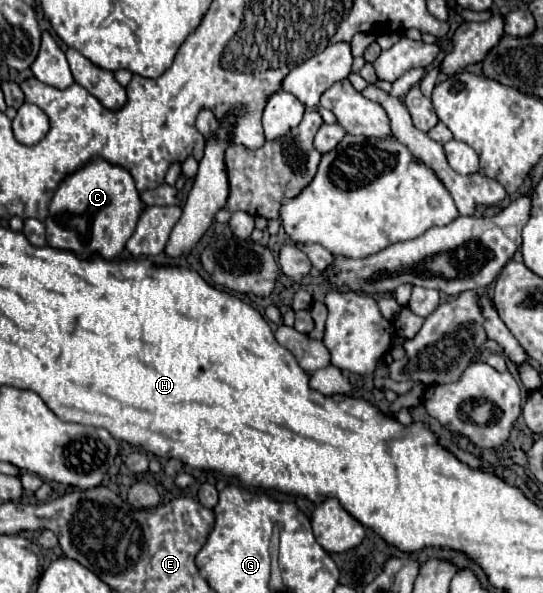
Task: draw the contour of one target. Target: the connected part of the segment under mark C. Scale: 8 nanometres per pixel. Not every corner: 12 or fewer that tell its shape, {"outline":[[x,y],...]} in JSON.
{"outline":[[103,157],[61,181],[49,247],[115,259],[141,221],[133,175]]}

